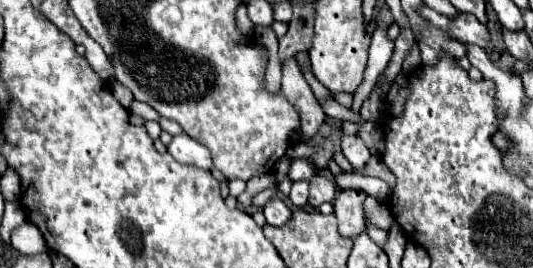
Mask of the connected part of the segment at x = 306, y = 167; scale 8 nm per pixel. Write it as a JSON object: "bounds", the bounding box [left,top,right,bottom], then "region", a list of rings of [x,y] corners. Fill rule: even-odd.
{"bounds":[291,158,315,182],"region":[[[304,158],[291,159],[291,180],[293,182],[310,179],[315,175],[311,164]]]}

